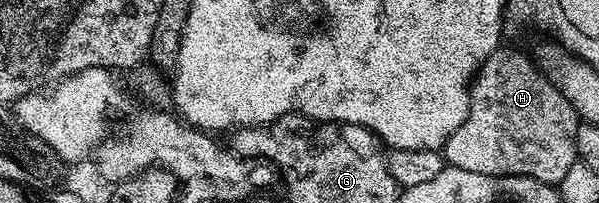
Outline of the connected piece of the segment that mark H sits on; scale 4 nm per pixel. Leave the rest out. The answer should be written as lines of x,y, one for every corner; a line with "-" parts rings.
505,48
496,49
473,78
467,119
463,119
460,127
445,140
444,160
463,171
479,171
496,177
530,177
536,181
560,183
578,161
575,147
579,124
577,112
532,60
529,62
517,49

